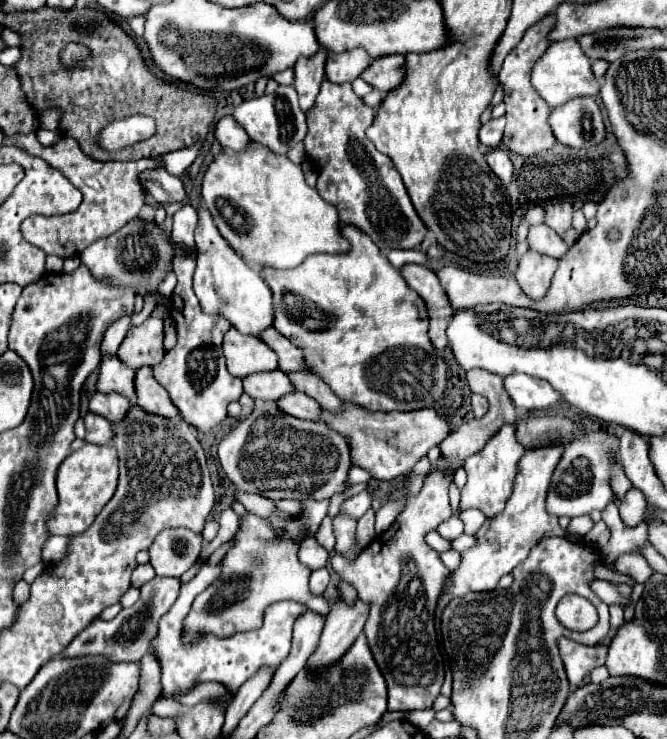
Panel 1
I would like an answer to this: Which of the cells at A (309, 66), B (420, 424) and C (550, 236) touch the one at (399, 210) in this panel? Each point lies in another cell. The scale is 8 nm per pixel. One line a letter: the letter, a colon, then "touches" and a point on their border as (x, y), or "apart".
A: touches (316, 97)
B: apart
C: apart

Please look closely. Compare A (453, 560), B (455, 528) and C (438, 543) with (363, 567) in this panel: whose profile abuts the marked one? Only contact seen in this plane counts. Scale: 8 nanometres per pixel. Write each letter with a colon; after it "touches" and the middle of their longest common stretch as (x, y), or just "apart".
A: touches (443, 563)
B: touches (443, 520)
C: touches (427, 542)

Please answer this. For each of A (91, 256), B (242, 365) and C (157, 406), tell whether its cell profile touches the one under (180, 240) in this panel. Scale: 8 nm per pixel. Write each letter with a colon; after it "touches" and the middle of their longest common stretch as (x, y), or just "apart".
A: touches (174, 253)
B: touches (224, 357)
C: touches (166, 390)

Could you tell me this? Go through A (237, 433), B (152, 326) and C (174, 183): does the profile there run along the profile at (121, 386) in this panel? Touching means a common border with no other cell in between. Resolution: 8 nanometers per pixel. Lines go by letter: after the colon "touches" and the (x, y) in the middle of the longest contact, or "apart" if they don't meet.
A: apart
B: touches (125, 363)
C: apart

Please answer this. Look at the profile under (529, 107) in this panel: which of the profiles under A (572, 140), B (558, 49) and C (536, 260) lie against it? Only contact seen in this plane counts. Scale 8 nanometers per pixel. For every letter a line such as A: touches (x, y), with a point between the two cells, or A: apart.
A: touches (549, 125)
B: touches (533, 84)
C: apart

